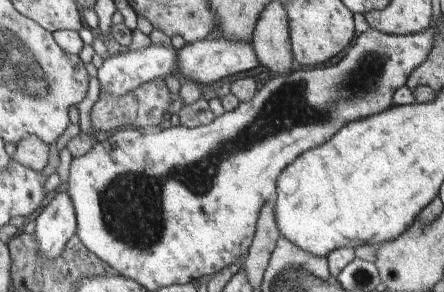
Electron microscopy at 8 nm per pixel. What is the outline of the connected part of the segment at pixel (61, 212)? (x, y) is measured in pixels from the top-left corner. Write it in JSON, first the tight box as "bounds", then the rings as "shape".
{"bounds":[36,188,79,259],"shape":[[[69,188],[58,193],[53,201],[41,212],[36,220],[37,242],[40,243],[41,253],[49,259],[58,258],[67,249],[67,244],[79,232],[79,216],[75,200]]]}

